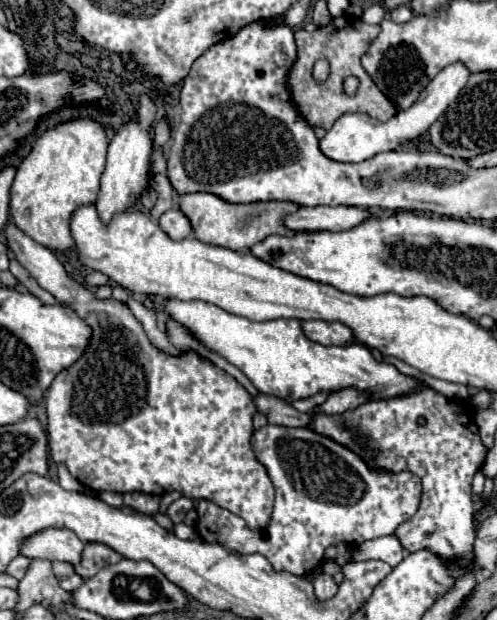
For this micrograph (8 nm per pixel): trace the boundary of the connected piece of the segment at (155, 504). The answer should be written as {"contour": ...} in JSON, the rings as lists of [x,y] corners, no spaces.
{"contour":[[[129,492],[129,494],[123,494],[123,500],[129,508],[137,510],[137,512],[143,512],[143,514],[155,514],[159,510],[159,496],[153,496],[153,494],[141,494],[141,492]]]}

